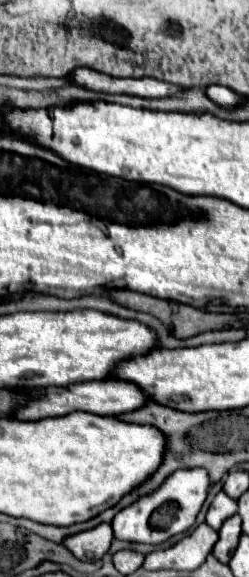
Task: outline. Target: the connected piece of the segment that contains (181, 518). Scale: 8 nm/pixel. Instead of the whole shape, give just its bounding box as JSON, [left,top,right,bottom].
[112,468,210,544]

